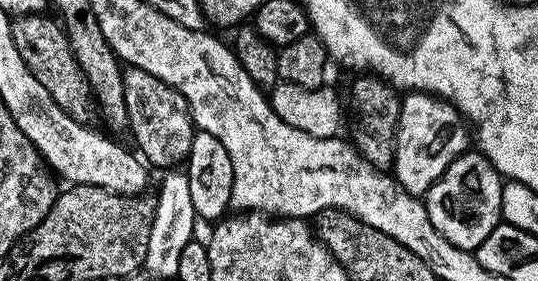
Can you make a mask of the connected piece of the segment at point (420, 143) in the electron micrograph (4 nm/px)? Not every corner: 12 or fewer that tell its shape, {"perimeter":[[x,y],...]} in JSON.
{"perimeter":[[432,93],[401,98],[392,176],[424,198],[470,126]]}

